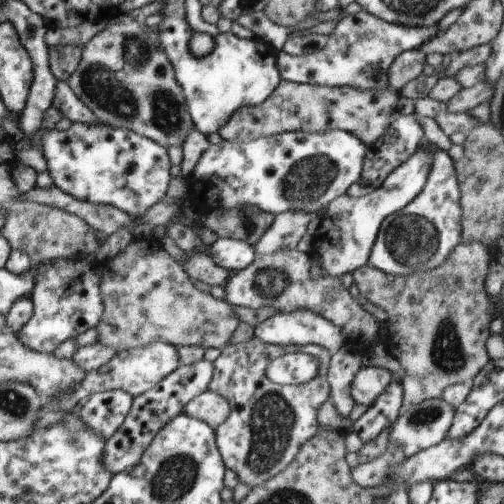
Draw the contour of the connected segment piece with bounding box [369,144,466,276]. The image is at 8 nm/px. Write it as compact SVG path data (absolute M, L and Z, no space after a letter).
M434 144L434 158L426 186L410 204L381 222L369 263L382 272L396 276L412 276L442 266L452 250L461 243L461 225L466 214L460 199L454 163L446 151Z

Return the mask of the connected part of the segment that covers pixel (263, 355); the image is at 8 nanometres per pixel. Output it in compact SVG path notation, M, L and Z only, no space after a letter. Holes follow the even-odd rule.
M254 336L248 341L238 344L227 343L222 349L222 354L213 362L214 372L210 386L210 391L220 394L222 398L230 404L230 416L226 418L224 424L219 424L215 428L216 446L222 457L224 466L234 472L242 484L248 488L256 488L264 484L276 474L284 472L294 457L298 454L303 444L307 440L314 438L322 426L318 422L318 410L320 406L330 399L330 385L327 380L328 366L330 366L331 352L318 345L288 345L274 346L274 344L264 344L258 337ZM303 352L316 356L320 362L318 374L314 380L299 385L278 385L268 380L266 369L272 360L288 353Z

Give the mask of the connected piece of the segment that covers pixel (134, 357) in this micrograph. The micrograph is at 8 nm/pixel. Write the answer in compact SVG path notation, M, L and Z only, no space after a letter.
M158 341L121 351L112 358L112 362L105 364L106 378L110 378L110 382L106 382L106 386L118 386L118 389L112 390L126 390L133 397L140 396L149 388L162 382L168 374L172 374L180 366L178 349L168 342Z

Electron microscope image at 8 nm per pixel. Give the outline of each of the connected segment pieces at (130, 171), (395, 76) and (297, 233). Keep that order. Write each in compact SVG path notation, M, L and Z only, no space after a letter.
M103 121L100 124L80 124L74 122L68 130L57 130L49 126L43 131L41 145L47 160L47 171L52 176L54 184L78 200L94 202L94 204L110 204L134 220L142 218L152 206L164 200L170 184L170 158L166 148L162 148L153 140L140 136L122 127L112 127Z
M414 49L400 53L388 70L388 89L400 91L410 80L422 74L425 64L426 54L422 50Z
M290 210L275 215L272 226L254 245L255 254L272 254L279 250L294 250L306 233L311 216L302 210Z

